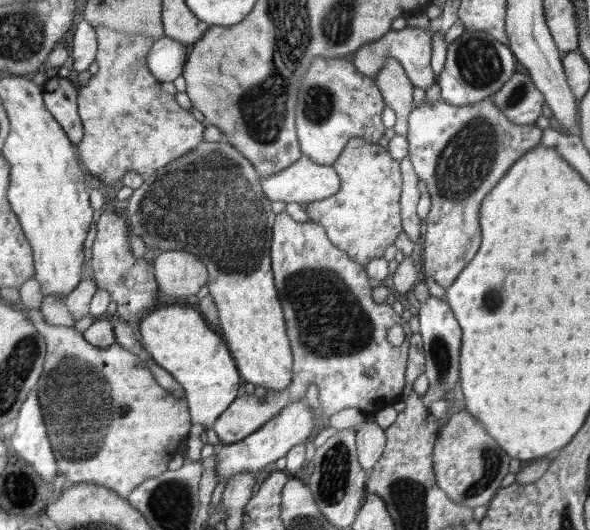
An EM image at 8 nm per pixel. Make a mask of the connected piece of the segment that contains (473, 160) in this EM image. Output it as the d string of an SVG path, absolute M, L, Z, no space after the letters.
M487 97L479 103L474 103L473 105L451 105L450 103L445 103L442 99L439 101L428 101L426 98L424 102L421 102L419 106L414 106L413 111L409 114L408 117L408 134L406 135L408 141L408 158L413 163L415 174L417 178L425 182L427 186L427 191L431 197L431 206L430 212L428 213L425 227L425 241L423 242L423 266L421 272L424 277L431 277L434 279L441 287L448 288L454 281L455 278L463 271L463 267L467 265L467 261L471 261L471 257L477 253L481 243L481 229L479 223L479 211L481 207L481 202L483 197L497 185L497 181L507 173L507 169L511 167L525 152L528 152L531 148L534 148L536 145L539 145L542 141L542 129L540 129L535 124L529 125L517 125L511 123L505 114L492 102L492 98Z

